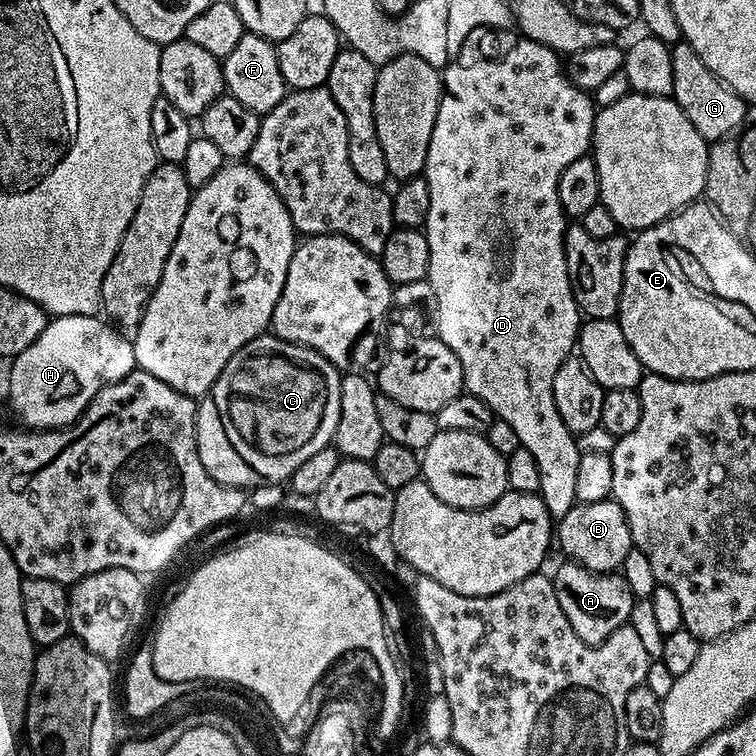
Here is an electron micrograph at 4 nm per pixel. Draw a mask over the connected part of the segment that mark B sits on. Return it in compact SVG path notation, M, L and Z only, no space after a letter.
M611 498L598 502L579 502L558 520L558 544L569 561L589 568L591 572L614 572L623 569L626 554L634 547L630 526L622 506Z

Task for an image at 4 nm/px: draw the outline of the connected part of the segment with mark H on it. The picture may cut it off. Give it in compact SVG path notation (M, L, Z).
M99 315L94 316L58 316L49 319L48 325L42 330L42 334L38 334L38 338L30 346L26 346L26 350L19 352L11 361L12 373L8 376L8 400L12 403L12 408L16 411L16 416L21 425L27 426L32 430L47 430L50 428L67 428L75 424L79 416L84 413L90 401L97 396L103 388L108 384L118 382L122 378L126 378L137 367L136 355L134 354L134 343L128 340L121 332L119 327L113 326L107 319L101 318Z

